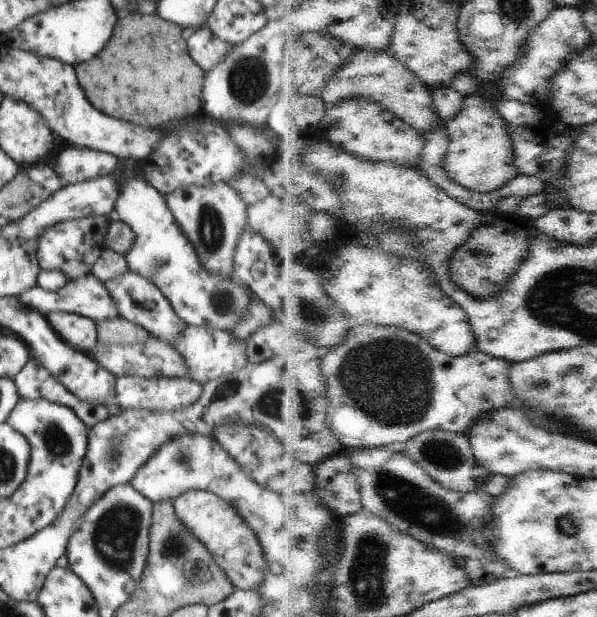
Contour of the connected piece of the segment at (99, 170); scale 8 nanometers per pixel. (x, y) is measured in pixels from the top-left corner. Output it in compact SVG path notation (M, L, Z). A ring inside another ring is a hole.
M67 146L55 161L55 173L57 173L63 186L69 186L87 179L111 175L116 168L119 159L110 153Z

